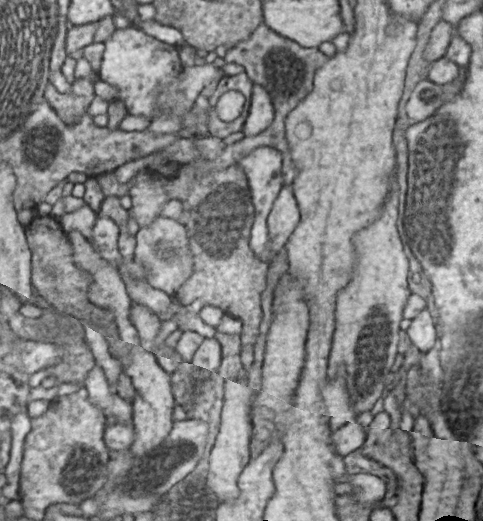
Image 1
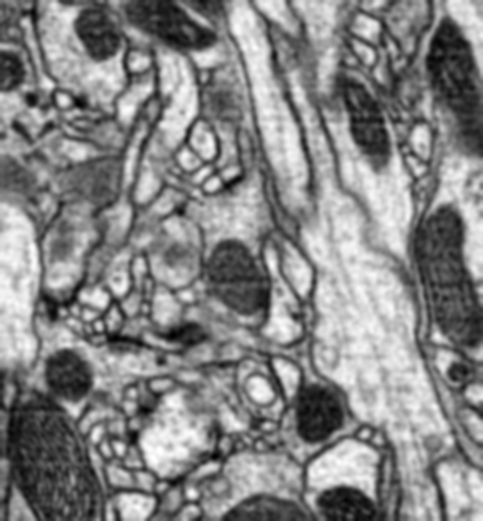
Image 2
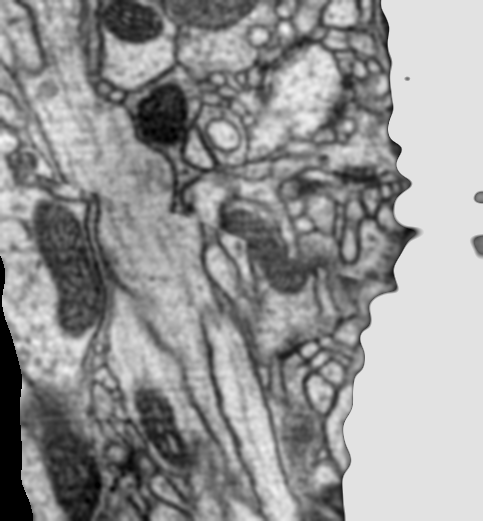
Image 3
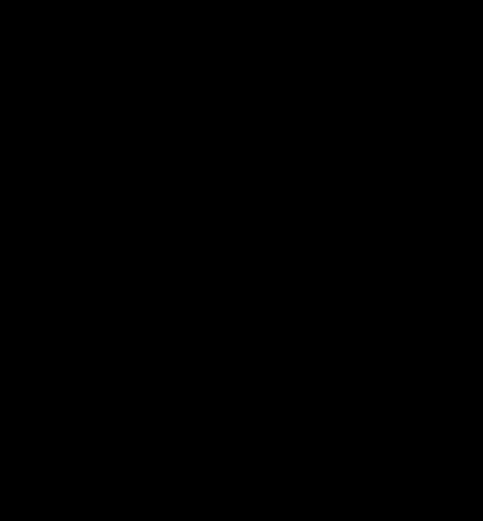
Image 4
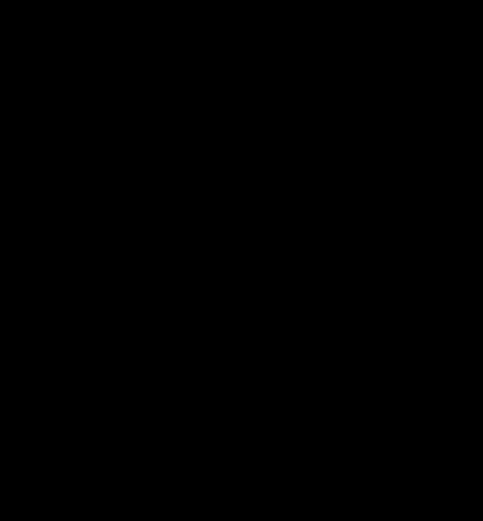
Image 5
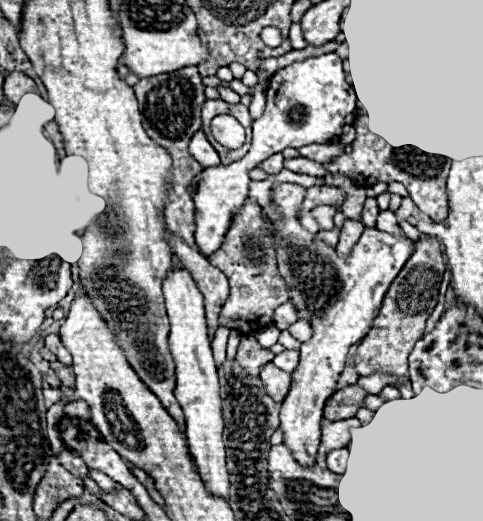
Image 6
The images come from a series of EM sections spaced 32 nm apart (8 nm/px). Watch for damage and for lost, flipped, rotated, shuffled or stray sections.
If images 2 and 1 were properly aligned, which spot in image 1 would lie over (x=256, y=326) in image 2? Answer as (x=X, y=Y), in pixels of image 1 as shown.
(x=234, y=169)

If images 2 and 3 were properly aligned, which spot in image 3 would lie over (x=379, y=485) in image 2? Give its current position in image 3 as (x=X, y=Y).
(x=99, y=44)

